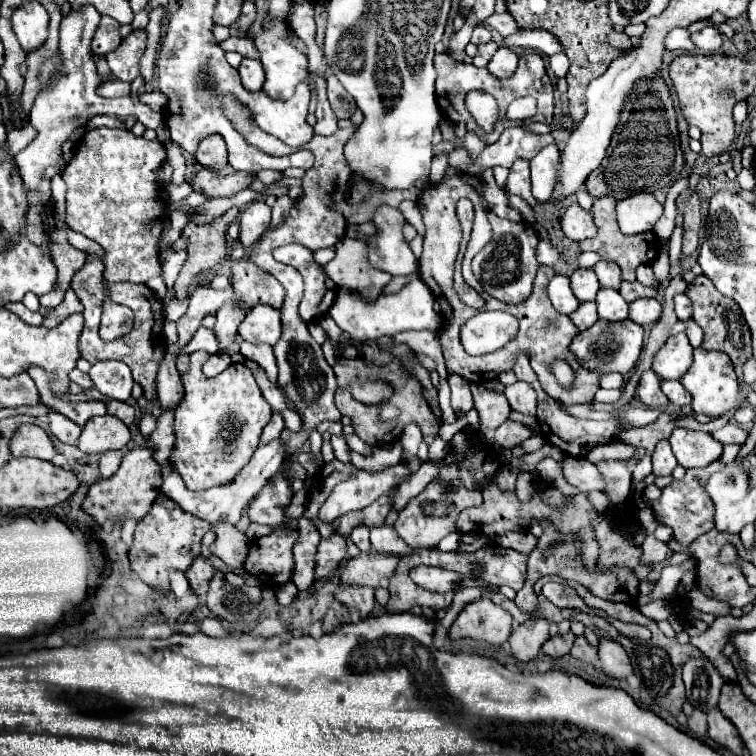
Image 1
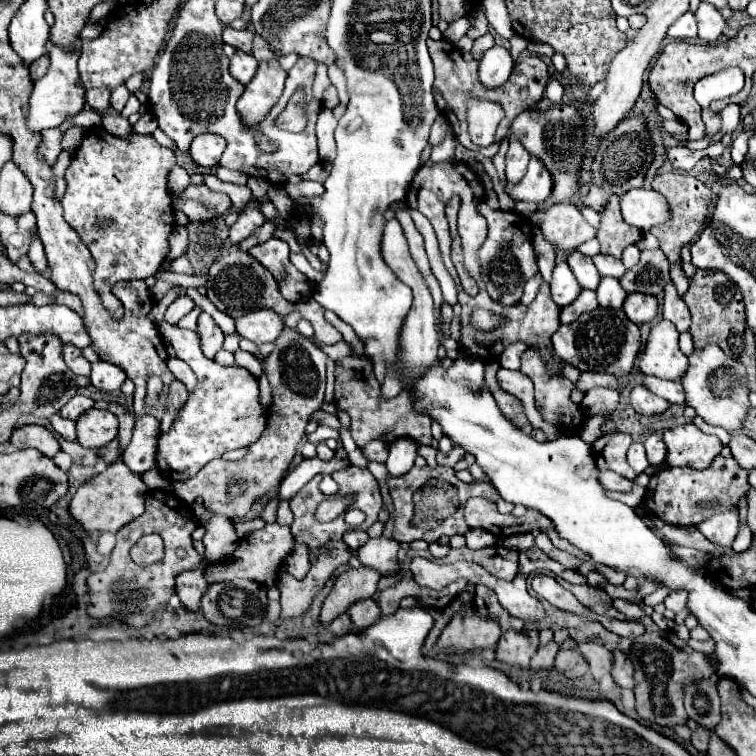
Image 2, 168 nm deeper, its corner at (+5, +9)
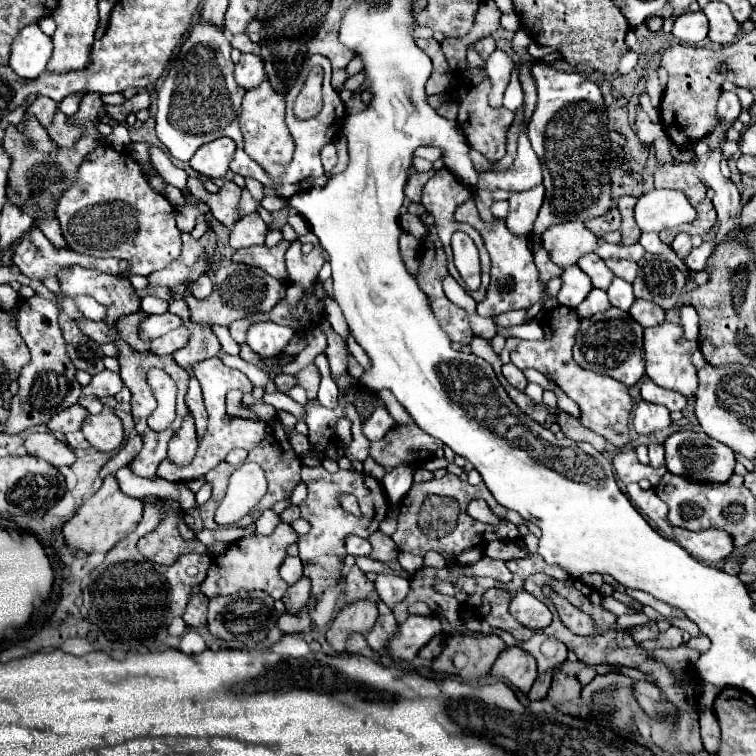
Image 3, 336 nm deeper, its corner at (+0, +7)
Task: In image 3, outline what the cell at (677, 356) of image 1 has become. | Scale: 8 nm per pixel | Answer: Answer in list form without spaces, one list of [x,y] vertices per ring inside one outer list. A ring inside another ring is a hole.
[[[664,322],[660,326],[654,328],[644,328],[644,354],[646,354],[646,376],[656,382],[658,386],[666,388],[666,390],[676,390],[682,396],[690,398],[696,394],[698,390],[698,376],[696,376],[696,368],[690,362],[692,352],[698,350],[696,342],[686,340],[684,330],[680,324],[670,324]]]

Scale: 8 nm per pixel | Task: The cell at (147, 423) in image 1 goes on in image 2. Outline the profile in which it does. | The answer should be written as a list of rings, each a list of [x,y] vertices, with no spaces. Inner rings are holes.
[[[143,414],[135,420],[133,438],[129,446],[123,450],[121,458],[133,472],[147,472],[153,468],[155,452],[157,452],[157,440],[159,440],[159,420],[155,416]]]

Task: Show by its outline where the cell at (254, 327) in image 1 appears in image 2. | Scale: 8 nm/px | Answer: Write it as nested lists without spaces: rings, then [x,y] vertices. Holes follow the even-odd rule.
[[[267,308],[253,310],[253,312],[237,318],[235,324],[237,324],[237,332],[255,344],[275,342],[275,338],[283,330],[283,318]]]

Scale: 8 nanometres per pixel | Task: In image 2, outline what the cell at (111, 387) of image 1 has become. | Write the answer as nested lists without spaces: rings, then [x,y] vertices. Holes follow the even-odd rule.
[[[99,360],[93,364],[93,370],[91,370],[91,384],[99,390],[105,390],[105,392],[113,392],[113,390],[119,390],[121,384],[125,382],[125,374],[119,366],[111,364],[111,362],[105,362],[105,360]]]

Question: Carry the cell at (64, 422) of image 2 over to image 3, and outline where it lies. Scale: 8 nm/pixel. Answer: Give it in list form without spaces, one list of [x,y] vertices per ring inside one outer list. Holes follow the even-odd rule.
[[[72,432],[72,434],[66,434],[66,440],[68,440],[68,446],[70,448],[82,448],[82,450],[86,450],[86,448],[90,448],[90,444],[86,442],[86,438],[82,436],[82,432]]]

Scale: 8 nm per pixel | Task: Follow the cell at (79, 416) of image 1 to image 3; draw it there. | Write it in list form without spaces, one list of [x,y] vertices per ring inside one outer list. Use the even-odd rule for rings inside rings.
[[[74,404],[72,408],[52,416],[52,420],[48,420],[48,430],[52,432],[62,432],[62,434],[68,434],[68,432],[76,432],[80,430],[84,418],[88,416],[88,412],[80,406],[80,404]]]

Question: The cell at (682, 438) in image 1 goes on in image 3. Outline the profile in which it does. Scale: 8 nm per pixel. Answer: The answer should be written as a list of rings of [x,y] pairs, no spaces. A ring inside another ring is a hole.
[[[688,430],[674,432],[672,436],[666,438],[664,448],[666,448],[666,468],[676,476],[684,476],[686,480],[724,484],[734,474],[734,464],[736,464],[734,452],[728,452],[724,444],[712,440],[704,432],[688,432]]]

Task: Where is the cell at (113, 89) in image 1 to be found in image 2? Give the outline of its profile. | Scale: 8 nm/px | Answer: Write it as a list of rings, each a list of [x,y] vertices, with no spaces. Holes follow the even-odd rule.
[[[101,86],[101,88],[89,88],[87,90],[87,104],[93,110],[107,110],[111,106],[111,90]]]

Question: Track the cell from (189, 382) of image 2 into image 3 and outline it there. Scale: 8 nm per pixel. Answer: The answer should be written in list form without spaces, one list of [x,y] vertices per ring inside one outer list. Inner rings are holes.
[[[194,376],[190,378],[190,386],[188,386],[188,392],[186,392],[184,402],[186,402],[186,406],[188,406],[188,412],[190,412],[192,418],[194,418],[196,436],[198,436],[198,440],[202,440],[202,436],[204,436],[204,432],[206,432],[206,424],[208,424],[208,414],[206,414],[204,404],[202,404],[200,384],[198,384],[198,380],[196,380]]]

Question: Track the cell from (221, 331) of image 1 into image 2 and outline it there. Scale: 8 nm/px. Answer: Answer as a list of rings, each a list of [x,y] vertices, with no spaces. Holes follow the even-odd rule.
[[[203,312],[197,320],[197,332],[201,336],[203,354],[207,358],[215,358],[215,354],[223,348],[223,338],[225,338],[223,330],[217,324],[213,324],[213,318],[207,312]]]

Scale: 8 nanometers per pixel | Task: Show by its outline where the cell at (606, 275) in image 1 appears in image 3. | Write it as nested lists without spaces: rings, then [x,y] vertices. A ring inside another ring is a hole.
[[[606,260],[608,268],[622,280],[626,282],[634,282],[636,272],[638,272],[638,264],[632,260]]]

